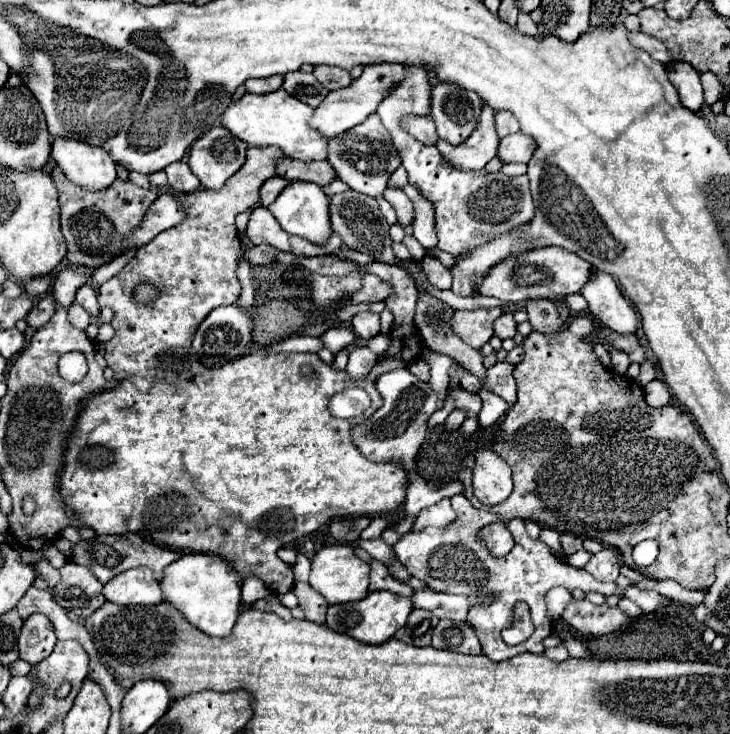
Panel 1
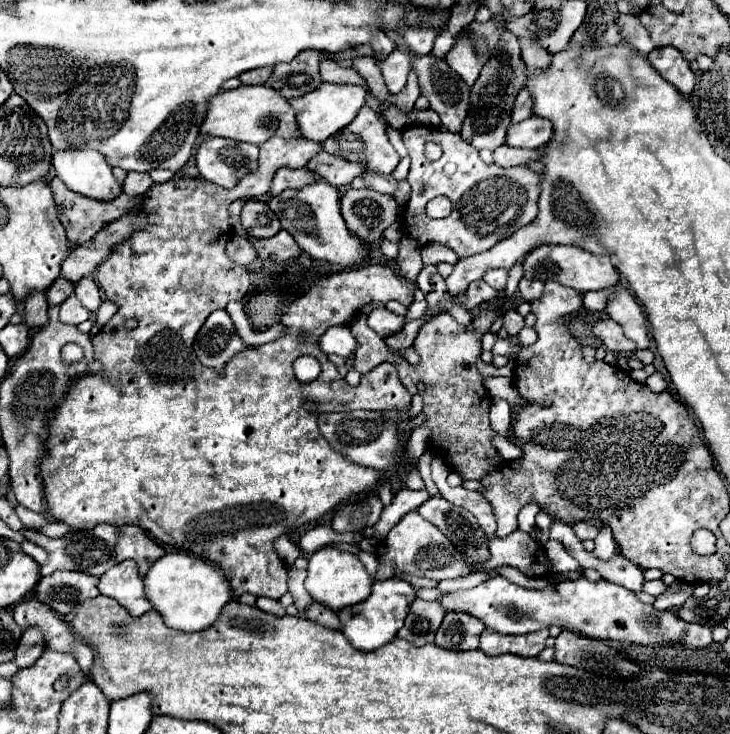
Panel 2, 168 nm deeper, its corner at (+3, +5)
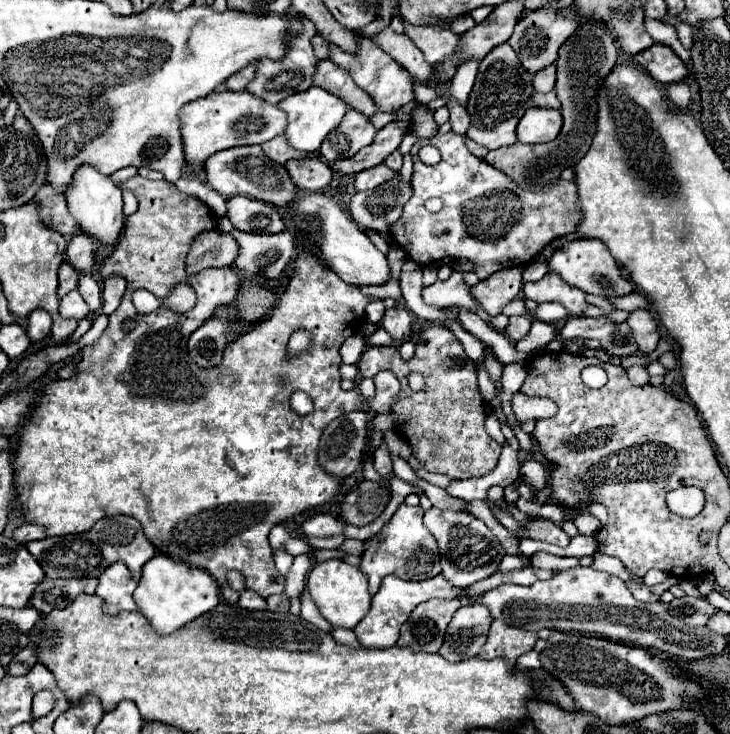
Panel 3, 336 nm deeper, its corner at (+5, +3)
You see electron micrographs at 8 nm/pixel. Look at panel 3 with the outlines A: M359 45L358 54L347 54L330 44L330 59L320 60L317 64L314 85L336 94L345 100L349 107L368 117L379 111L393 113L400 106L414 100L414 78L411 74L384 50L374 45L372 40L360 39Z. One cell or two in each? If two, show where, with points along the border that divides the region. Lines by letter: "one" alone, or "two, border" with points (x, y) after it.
A: two, border (330, 60), (340, 65), (352, 77), (376, 103), (379, 110)

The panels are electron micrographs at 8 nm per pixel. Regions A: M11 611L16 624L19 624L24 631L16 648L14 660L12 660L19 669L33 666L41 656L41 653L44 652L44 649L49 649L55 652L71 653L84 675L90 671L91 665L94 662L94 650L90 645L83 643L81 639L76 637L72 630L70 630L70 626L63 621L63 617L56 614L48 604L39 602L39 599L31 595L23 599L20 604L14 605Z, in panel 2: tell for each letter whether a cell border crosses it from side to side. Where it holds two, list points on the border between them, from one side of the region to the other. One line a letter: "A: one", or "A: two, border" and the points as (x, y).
A: two, border (24, 631), (28, 627), (36, 626), (42, 632), (44, 648)

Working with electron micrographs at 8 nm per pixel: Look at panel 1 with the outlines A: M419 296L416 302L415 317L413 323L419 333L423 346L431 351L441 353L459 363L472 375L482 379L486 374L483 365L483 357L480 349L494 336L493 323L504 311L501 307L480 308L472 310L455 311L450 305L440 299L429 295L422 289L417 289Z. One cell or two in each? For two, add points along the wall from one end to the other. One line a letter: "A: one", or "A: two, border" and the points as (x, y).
A: two, border (455, 311), (450, 321), (451, 328), (465, 342), (479, 350)

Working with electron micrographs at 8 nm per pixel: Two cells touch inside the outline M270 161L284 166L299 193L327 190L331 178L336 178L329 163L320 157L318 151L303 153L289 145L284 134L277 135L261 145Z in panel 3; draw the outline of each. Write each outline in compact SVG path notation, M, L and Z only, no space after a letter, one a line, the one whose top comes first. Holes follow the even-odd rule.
M284 134L277 135L276 138L265 142L261 145L261 149L266 153L266 157L270 158L270 161L281 166L284 166L288 161L292 161L292 159L303 160L307 157L319 159L320 157L318 151L303 153L302 150L296 150L296 148L289 145Z
M322 157L292 159L284 164L284 168L299 193L327 190L329 188L327 184L331 182L331 178L336 178L335 173L330 170L329 163Z

